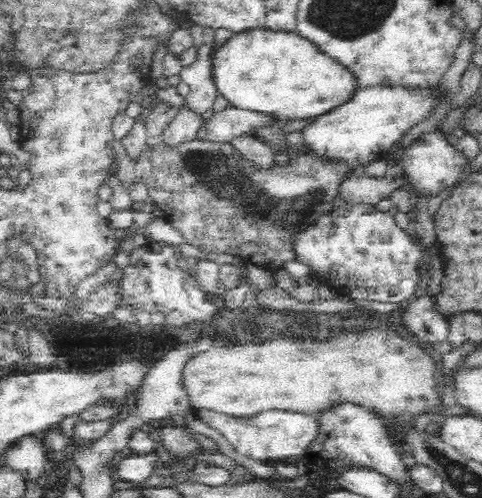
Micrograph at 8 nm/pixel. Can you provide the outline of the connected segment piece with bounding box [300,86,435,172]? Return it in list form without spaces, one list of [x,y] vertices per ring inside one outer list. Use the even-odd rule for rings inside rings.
[[[371,87],[358,89],[352,98],[308,122],[300,138],[310,154],[332,162],[347,164],[352,171],[362,171],[370,162],[382,159],[391,146],[410,127],[423,121],[435,105],[435,94],[422,96],[401,87]]]

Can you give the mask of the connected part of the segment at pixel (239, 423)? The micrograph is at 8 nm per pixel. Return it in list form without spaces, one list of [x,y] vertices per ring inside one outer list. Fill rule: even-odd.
[[[197,408],[194,414],[198,416],[198,420],[222,434],[237,453],[265,463],[306,455],[310,444],[318,438],[320,433],[317,417],[294,412],[268,410],[250,417],[234,417]]]

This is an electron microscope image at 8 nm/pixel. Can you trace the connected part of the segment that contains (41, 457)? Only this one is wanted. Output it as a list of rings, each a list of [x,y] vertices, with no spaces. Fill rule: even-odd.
[[[28,436],[3,454],[1,464],[19,472],[25,481],[35,481],[43,474],[46,453],[41,436]]]

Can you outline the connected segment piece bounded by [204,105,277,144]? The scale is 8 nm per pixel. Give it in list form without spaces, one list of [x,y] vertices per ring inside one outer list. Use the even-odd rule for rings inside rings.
[[[228,105],[224,110],[214,113],[212,118],[204,124],[204,132],[206,132],[207,141],[224,144],[230,143],[234,138],[251,135],[254,127],[270,121],[277,122],[267,114]]]

